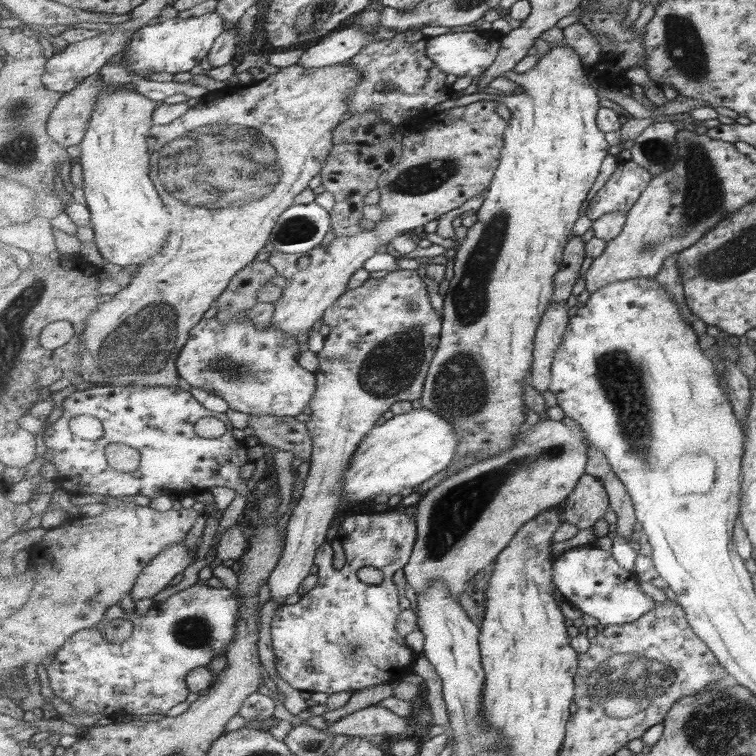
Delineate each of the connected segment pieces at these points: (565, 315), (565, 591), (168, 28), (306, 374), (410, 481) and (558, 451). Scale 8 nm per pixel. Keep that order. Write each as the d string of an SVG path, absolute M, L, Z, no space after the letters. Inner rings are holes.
M568 301L561 306L550 306L537 330L534 364L529 380L533 388L540 392L550 391L553 361L573 316L572 303Z
M592 543L586 545L579 545L578 547L571 548L565 553L561 554L554 560L554 573L554 581L556 582L555 586L557 586L564 600L568 601L569 603L572 603L573 605L576 605L576 607L579 608L583 613L593 616L593 618L596 618L599 622L599 628L606 627L609 625L620 625L635 622L636 620L639 620L639 617L646 615L647 612L655 608L655 600L647 596L645 592L641 592L641 588L639 588L640 580L637 578L634 571L625 570L625 568L619 566L619 564L617 564L617 560L613 558L613 554L611 554L611 551L602 550L600 547L598 547L597 544Z
M215 10L200 17L168 18L140 28L130 40L122 58L128 64L128 72L134 72L145 79L159 72L169 72L173 75L191 72L203 58L208 58L215 41L225 31L226 20Z
M237 317L231 323L221 323L217 318L205 318L191 330L189 341L176 363L179 366L179 375L191 387L203 388L209 394L217 394L222 399L228 400L232 410L247 415L297 416L297 414L303 414L305 408L310 407L317 391L315 374L299 366L296 360L299 346L301 347L301 344L295 337L283 333L281 328L273 324L259 331L255 323L247 317Z
M426 408L413 409L407 414L394 415L382 425L377 425L363 440L359 450L355 452L353 460L349 463L346 473L342 478L342 496L344 502L363 502L367 498L381 496L381 494L400 494L406 488L419 486L427 480L431 480L435 474L448 468L453 463L453 456L459 448L459 437L455 432L454 424L439 416L437 412L431 412Z
M539 420L538 423L535 423L533 426L529 426L520 434L519 439L515 441L515 447L511 447L509 451L497 455L491 459L481 461L479 463L473 463L471 466L465 468L453 476L446 477L439 484L435 485L432 489L429 489L426 493L420 496L419 501L416 504L417 513L415 515L417 521L417 538L414 546L414 551L410 561L407 563L402 571L407 582L414 589L416 595L421 595L427 587L429 587L434 580L444 580L444 584L449 587L453 599L459 599L465 593L465 582L469 582L477 572L481 570L490 570L498 558L498 556L509 546L509 543L515 538L519 529L527 524L530 520L533 520L536 516L539 516L543 511L551 510L555 505L562 504L561 502L566 502L569 495L577 488L580 478L587 474L585 468L587 468L587 456L588 444L583 438L575 436L573 430L566 426L564 422L557 420Z

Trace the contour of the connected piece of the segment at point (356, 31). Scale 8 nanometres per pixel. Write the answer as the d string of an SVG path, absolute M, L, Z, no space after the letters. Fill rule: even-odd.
M347 24L340 30L333 31L325 39L306 49L301 55L298 65L305 68L325 68L344 64L358 55L364 46L371 41L393 38L396 30L385 26L378 26L373 30L364 30L357 25Z

